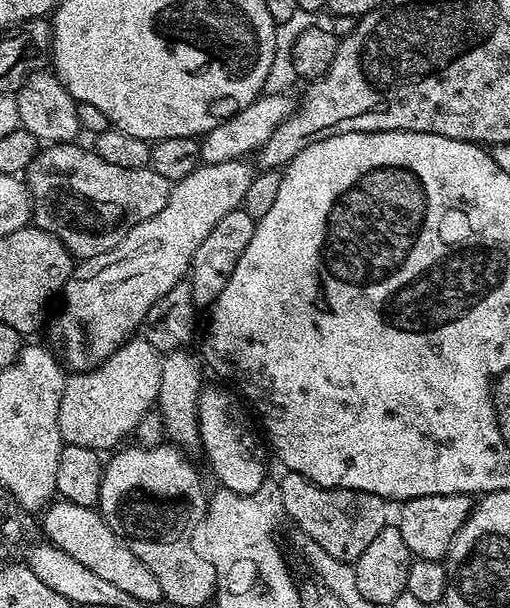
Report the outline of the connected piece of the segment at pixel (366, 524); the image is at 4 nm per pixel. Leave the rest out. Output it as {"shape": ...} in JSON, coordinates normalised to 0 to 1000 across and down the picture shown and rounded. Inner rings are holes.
{"shape":[[[569,775],[553,781],[557,785],[549,788],[543,808],[543,817],[555,829],[553,842],[565,844],[586,862],[604,891],[629,900],[653,919],[694,926],[708,906],[716,906],[716,900],[724,900],[731,885],[763,860],[763,831],[749,817],[690,804],[639,804],[598,788],[598,781]]]}

